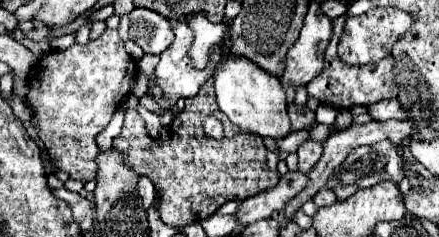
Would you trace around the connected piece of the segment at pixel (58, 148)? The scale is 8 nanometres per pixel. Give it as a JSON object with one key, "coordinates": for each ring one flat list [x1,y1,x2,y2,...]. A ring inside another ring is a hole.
{"coordinates":[[105,29,105,33,87,45,71,45,65,51,51,51,45,53,37,65,31,69,29,75,29,91,25,101,33,109,33,119,37,123,37,135,49,149,49,153,57,159,57,167,67,171,71,179,91,181,97,175,95,157,99,153,95,137,101,133,113,113,117,103,129,93,129,83,137,73,137,61,125,53,125,43,117,35,115,29]]}

